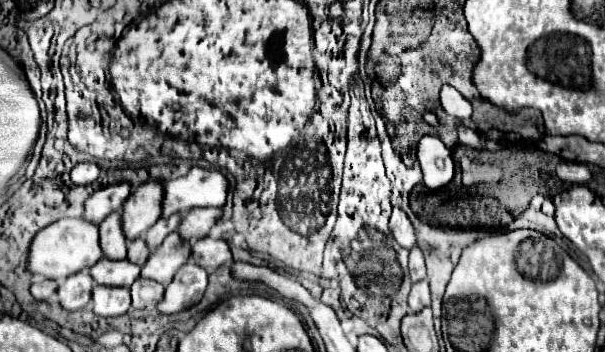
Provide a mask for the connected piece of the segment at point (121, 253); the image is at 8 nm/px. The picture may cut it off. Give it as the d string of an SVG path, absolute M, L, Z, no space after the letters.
M121 209L113 211L99 225L103 253L105 253L105 257L111 257L111 259L125 259L127 257L127 237L123 233L121 215L123 215Z

